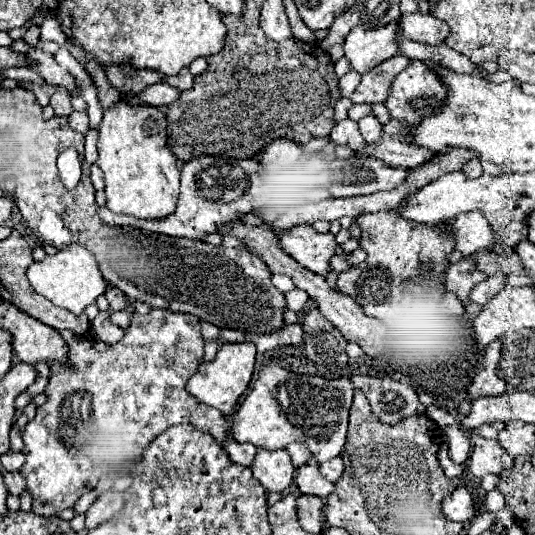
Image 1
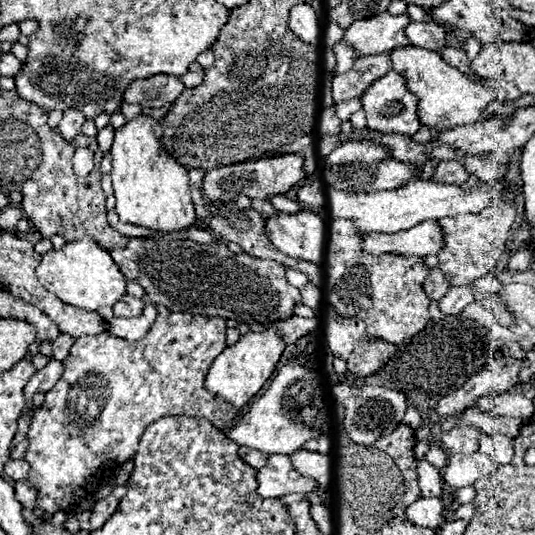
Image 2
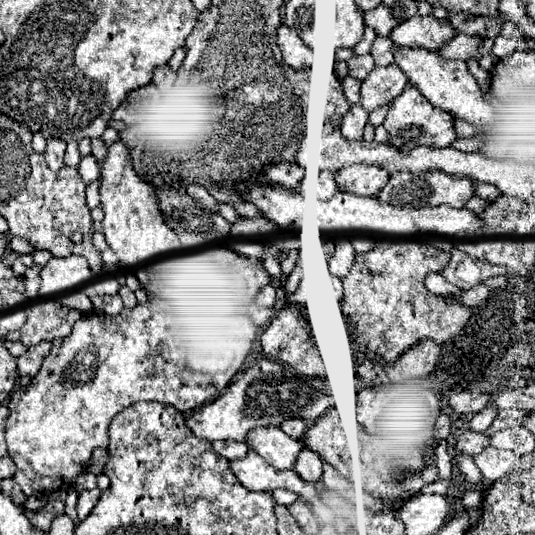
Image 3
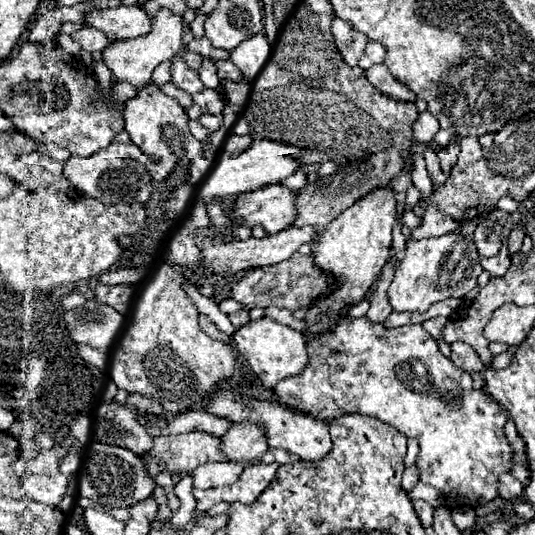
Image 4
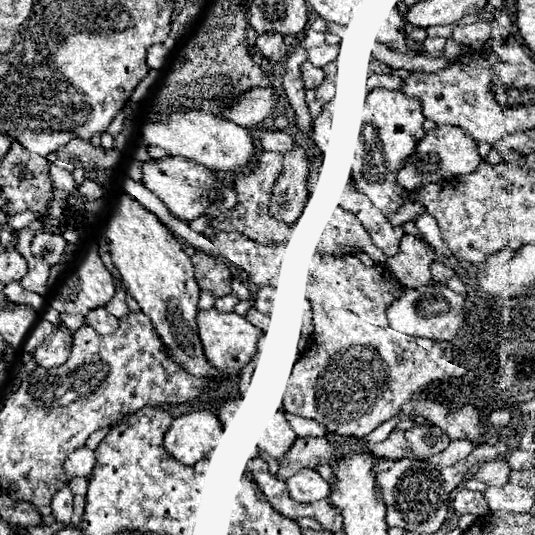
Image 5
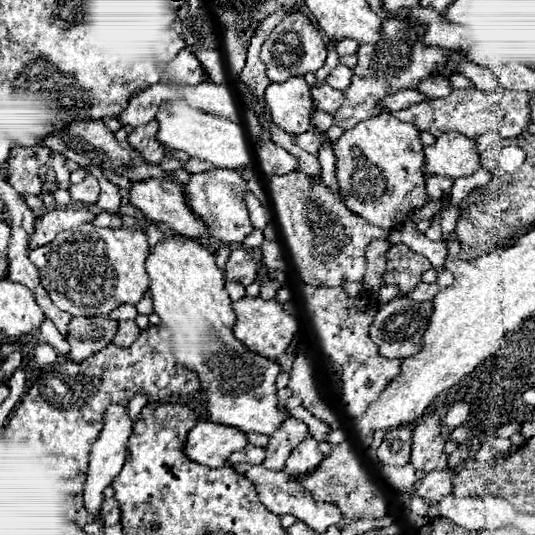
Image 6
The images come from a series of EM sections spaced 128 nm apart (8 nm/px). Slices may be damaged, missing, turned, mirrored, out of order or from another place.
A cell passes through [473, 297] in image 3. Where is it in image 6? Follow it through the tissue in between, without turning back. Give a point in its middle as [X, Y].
[401, 322]

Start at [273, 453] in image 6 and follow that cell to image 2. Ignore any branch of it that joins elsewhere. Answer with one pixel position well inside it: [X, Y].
[359, 497]

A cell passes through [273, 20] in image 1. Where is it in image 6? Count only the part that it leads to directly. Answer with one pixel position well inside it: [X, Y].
[290, 104]

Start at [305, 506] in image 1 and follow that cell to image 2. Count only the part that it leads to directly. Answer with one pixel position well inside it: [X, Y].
[321, 514]

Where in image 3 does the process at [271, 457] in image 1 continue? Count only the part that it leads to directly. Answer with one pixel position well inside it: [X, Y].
[256, 474]

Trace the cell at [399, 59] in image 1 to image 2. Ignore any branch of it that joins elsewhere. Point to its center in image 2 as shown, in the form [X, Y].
[368, 70]

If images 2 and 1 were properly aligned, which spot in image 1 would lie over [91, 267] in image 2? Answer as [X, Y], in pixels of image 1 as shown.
[80, 268]

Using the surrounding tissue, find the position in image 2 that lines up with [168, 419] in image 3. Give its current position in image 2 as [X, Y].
[189, 430]

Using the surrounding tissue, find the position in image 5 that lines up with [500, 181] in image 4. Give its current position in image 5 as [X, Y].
[33, 200]

